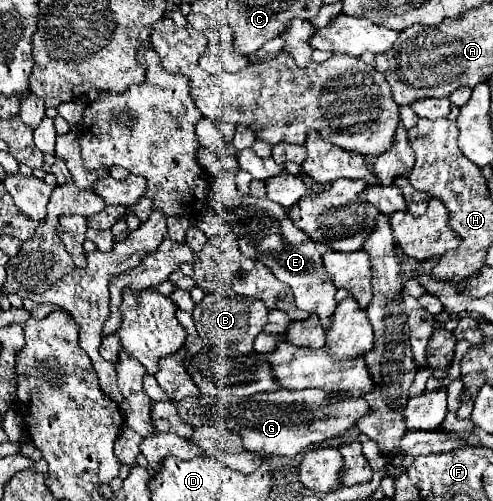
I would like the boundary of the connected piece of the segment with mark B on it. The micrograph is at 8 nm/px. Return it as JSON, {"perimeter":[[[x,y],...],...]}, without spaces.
{"perimeter":[[[206,293],[202,303],[198,303],[192,311],[198,335],[212,345],[216,351],[224,351],[226,355],[248,355],[254,347],[256,335],[268,323],[268,309],[262,301],[254,297],[242,295],[218,295]]]}

